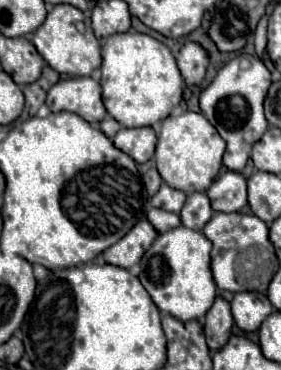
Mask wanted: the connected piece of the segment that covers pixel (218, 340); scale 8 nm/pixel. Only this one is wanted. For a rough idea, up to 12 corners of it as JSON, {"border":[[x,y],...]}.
{"border":[[217,297],[205,317],[205,337],[219,351],[231,337],[229,303]]}

